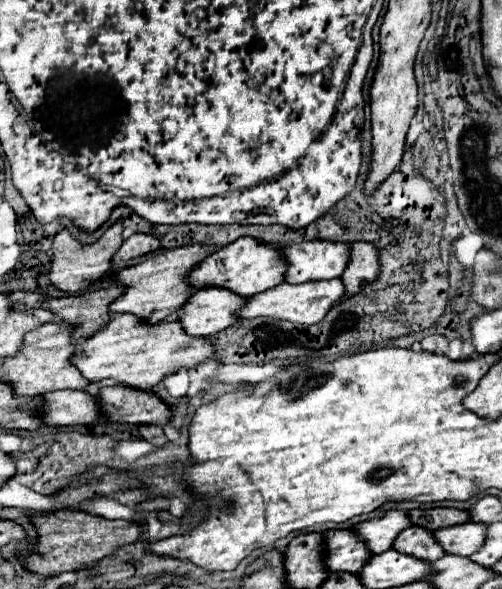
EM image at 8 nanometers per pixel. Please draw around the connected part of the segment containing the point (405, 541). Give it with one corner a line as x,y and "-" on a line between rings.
411,526
411,528
403,530
399,534
399,538
395,538
393,546
395,546
395,550
399,550
403,554
411,554
411,556
427,560
427,562
435,562
445,556
445,550
435,540
433,530
421,528
421,526

